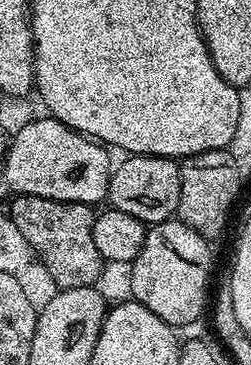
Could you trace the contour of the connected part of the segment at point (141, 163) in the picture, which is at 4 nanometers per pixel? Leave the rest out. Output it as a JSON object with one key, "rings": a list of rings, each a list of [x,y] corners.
{"rings":[[[136,156],[125,157],[122,165],[115,167],[110,174],[108,186],[109,207],[124,210],[132,218],[140,218],[147,226],[162,224],[171,219],[178,211],[180,202],[180,178],[182,169],[177,159],[169,156]]]}

